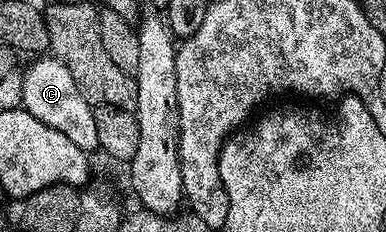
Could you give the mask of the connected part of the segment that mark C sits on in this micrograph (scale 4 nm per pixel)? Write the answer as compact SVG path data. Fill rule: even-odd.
M36 57L32 64L25 69L20 79L23 110L28 111L38 121L50 125L50 129L58 129L58 133L66 133L78 149L92 153L100 146L98 127L94 125L94 108L91 103L78 93L78 85L74 85L74 77L70 77L70 69L62 65L54 57Z

